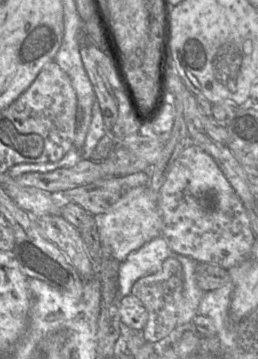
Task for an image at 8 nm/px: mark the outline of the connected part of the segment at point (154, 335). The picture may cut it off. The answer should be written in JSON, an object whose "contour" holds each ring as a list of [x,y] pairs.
{"contour":[[[175,258],[167,259],[154,274],[140,278],[132,286],[131,295],[144,305],[148,312],[148,321],[142,330],[145,339],[152,343],[166,341],[178,328],[179,302],[184,287],[183,269]]]}

